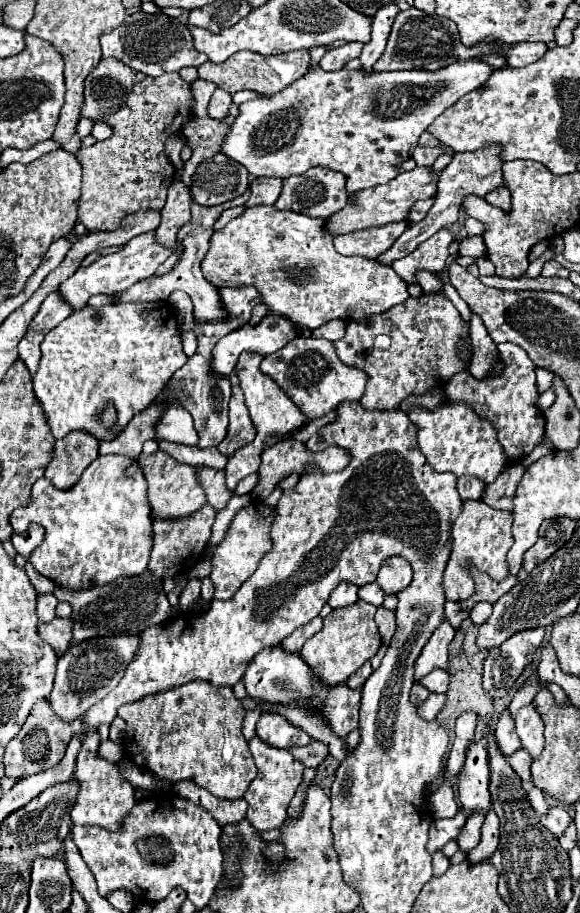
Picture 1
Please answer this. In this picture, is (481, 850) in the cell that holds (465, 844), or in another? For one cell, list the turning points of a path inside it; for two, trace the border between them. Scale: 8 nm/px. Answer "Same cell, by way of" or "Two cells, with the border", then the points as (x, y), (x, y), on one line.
Two cells, with the border (467, 852), (470, 852), (480, 843), (481, 828), (487, 812)

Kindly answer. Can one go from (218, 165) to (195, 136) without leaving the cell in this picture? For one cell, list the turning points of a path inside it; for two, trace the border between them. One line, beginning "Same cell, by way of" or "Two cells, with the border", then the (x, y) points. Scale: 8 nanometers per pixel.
Two cells, with the border (189, 186), (191, 185), (191, 178), (192, 175), (196, 172), (197, 166), (202, 161), (205, 161), (207, 158), (213, 157), (216, 153), (220, 152)

